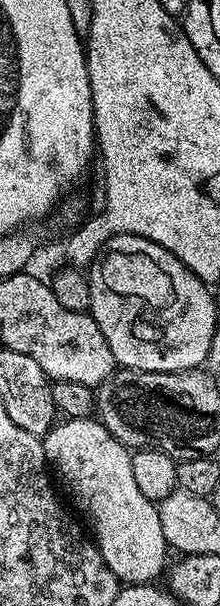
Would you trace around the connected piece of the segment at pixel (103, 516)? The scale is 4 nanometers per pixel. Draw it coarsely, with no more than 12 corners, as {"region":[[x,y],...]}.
{"region":[[96,418],[54,422],[45,461],[107,569],[153,583],[158,504],[131,451]]}

